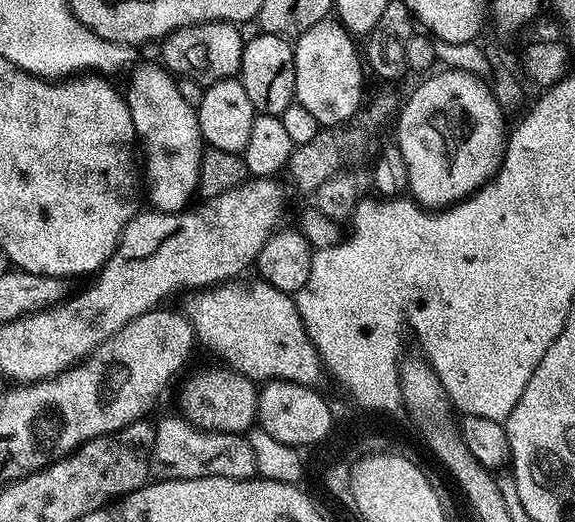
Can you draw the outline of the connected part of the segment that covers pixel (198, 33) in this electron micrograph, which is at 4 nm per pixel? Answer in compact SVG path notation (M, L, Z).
M200 22L194 26L184 26L182 30L177 30L164 39L159 46L160 61L174 75L208 84L240 75L245 44L240 29L234 23Z

